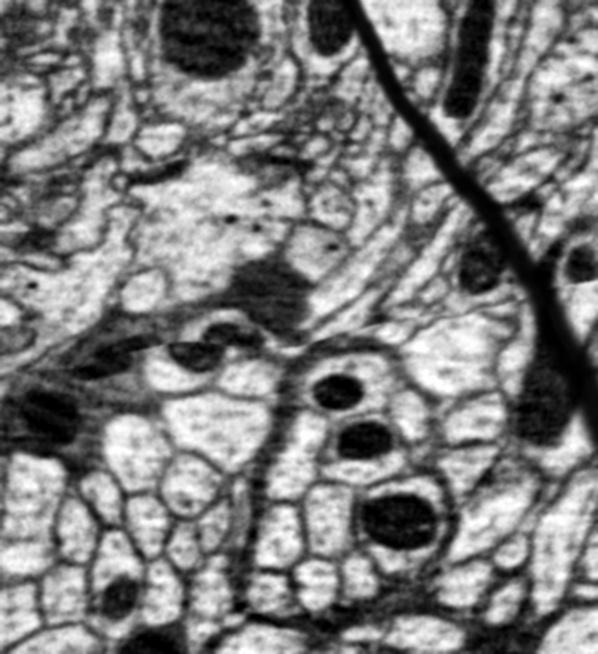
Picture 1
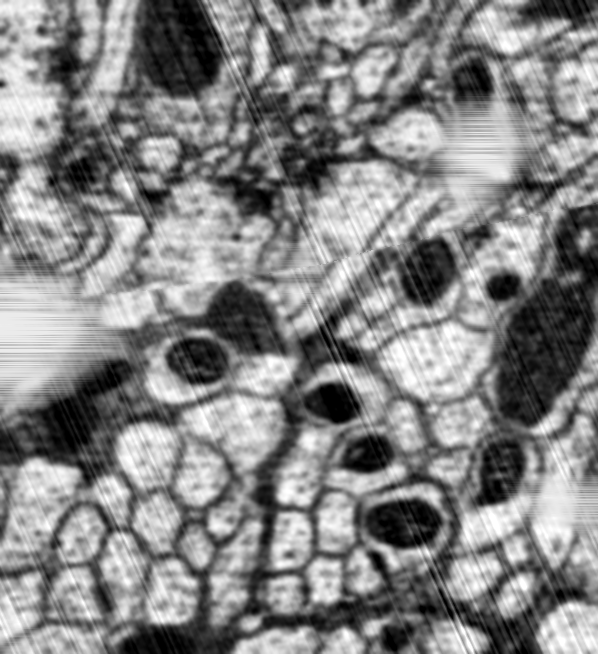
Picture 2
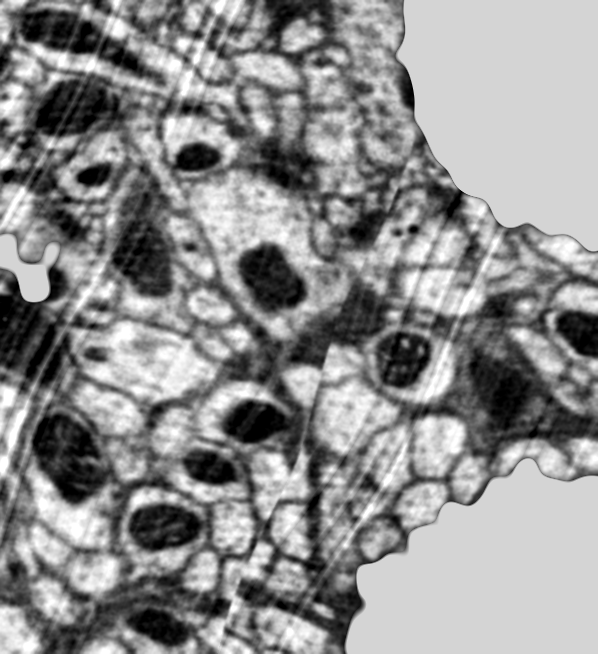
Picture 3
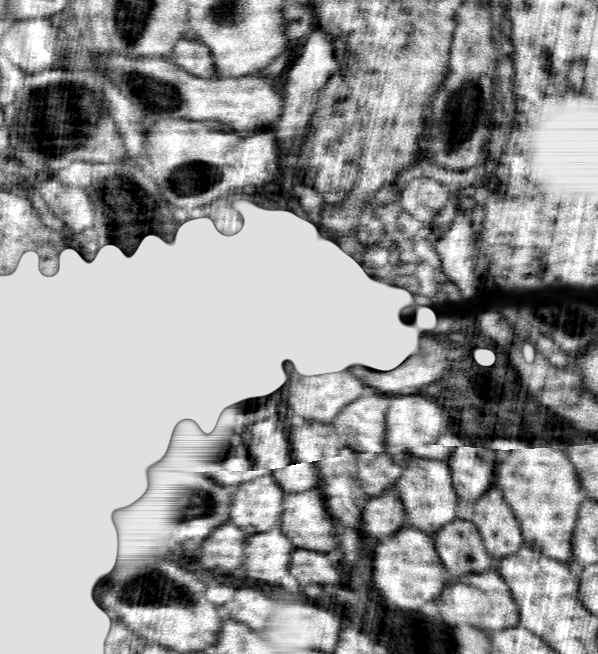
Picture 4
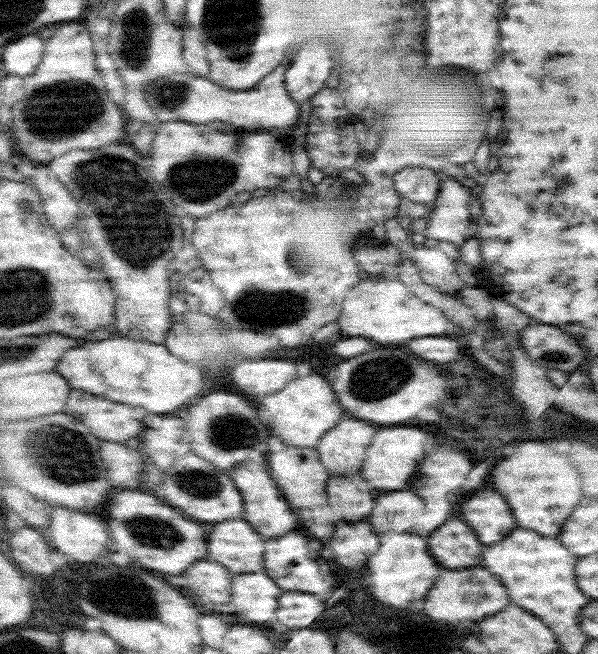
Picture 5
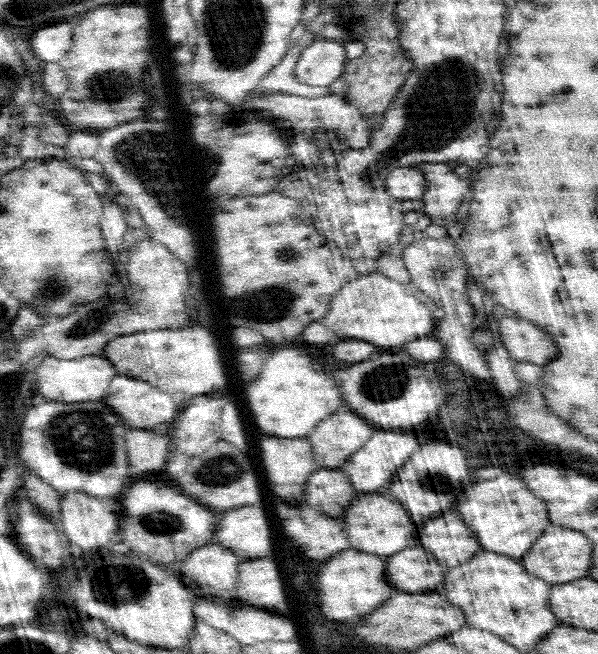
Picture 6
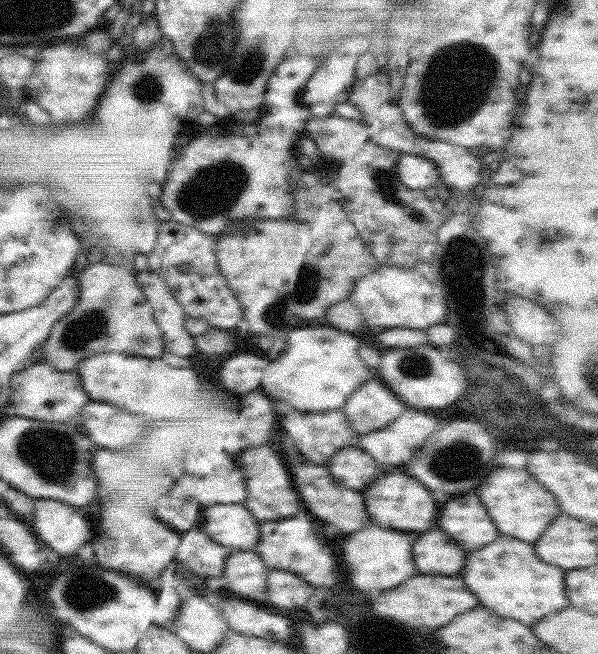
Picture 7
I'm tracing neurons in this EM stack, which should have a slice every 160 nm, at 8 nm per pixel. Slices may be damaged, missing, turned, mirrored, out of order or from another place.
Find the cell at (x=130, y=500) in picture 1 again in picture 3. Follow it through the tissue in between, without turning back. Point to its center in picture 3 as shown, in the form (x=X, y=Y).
(x=424, y=508)

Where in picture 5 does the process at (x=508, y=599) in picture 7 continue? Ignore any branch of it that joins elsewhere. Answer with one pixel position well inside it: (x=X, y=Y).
(x=540, y=574)

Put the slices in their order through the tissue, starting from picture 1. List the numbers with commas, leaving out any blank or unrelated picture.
1, 2, 3, 4, 5, 6, 7

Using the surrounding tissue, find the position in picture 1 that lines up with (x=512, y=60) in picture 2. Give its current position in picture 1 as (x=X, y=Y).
(x=506, y=63)

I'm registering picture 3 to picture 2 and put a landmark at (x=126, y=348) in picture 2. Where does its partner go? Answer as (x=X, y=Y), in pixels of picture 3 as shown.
(x=465, y=332)

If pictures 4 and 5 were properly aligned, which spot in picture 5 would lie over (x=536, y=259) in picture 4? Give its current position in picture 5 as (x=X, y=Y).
(x=543, y=241)

